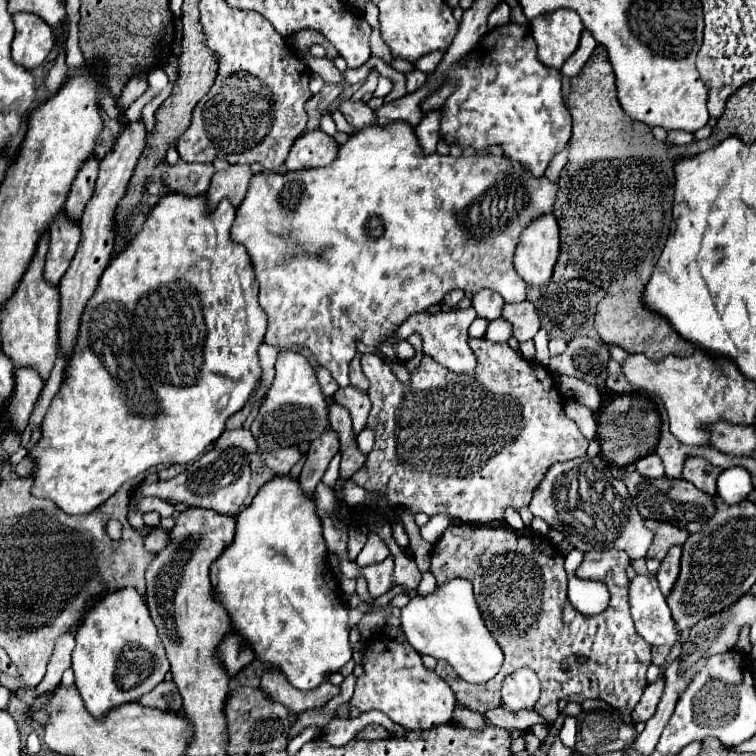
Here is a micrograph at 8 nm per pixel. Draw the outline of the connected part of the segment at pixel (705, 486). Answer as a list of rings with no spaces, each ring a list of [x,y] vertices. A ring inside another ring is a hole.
[[[691,457],[685,461],[685,469],[681,471],[681,479],[693,483],[697,489],[701,489],[707,495],[717,493],[717,477],[723,473],[723,469],[711,465],[703,457]]]

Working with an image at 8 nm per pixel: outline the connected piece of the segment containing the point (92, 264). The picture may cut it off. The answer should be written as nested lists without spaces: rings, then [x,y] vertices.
[[[139,119],[137,123],[131,123],[125,127],[125,131],[119,135],[119,139],[115,141],[115,145],[111,147],[111,151],[105,155],[105,159],[99,165],[99,177],[95,183],[95,193],[89,199],[89,205],[85,207],[85,213],[81,217],[81,241],[77,247],[77,253],[65,273],[65,277],[59,283],[59,291],[61,291],[61,315],[59,315],[59,333],[61,333],[61,341],[59,347],[63,351],[67,351],[71,355],[73,345],[77,341],[77,329],[79,329],[79,321],[81,321],[81,313],[89,301],[89,297],[93,295],[99,277],[105,269],[105,265],[111,261],[113,257],[113,247],[115,247],[115,211],[117,205],[121,201],[121,197],[125,195],[127,183],[133,175],[133,169],[137,165],[137,159],[145,147],[145,125]]]

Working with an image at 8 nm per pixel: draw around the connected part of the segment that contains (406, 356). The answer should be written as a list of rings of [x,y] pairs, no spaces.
[[[403,340],[396,343],[396,353],[399,360],[405,362],[414,357],[415,350],[407,340]]]

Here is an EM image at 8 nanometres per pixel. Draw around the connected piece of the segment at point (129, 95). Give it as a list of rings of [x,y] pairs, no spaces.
[[[141,71],[139,77],[133,77],[133,79],[127,83],[125,93],[123,93],[121,99],[117,101],[117,105],[121,105],[123,109],[127,109],[137,97],[141,97],[141,95],[145,93],[145,89],[147,89],[147,75]]]

